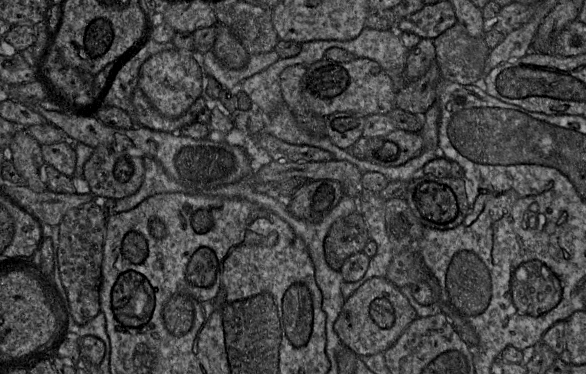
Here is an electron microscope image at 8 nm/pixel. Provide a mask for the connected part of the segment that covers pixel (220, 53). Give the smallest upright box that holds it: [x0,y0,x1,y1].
[213,23,249,69]

